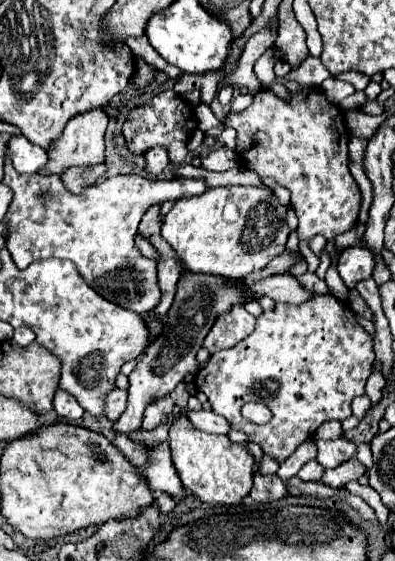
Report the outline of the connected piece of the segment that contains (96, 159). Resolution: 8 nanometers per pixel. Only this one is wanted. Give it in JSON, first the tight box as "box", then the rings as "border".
{"box":[38,111,108,175],"border":[[[86,111],[74,119],[70,119],[58,139],[50,143],[48,163],[38,171],[42,175],[62,175],[66,169],[74,165],[96,165],[104,163],[104,131],[108,125],[108,115],[102,111]]]}

